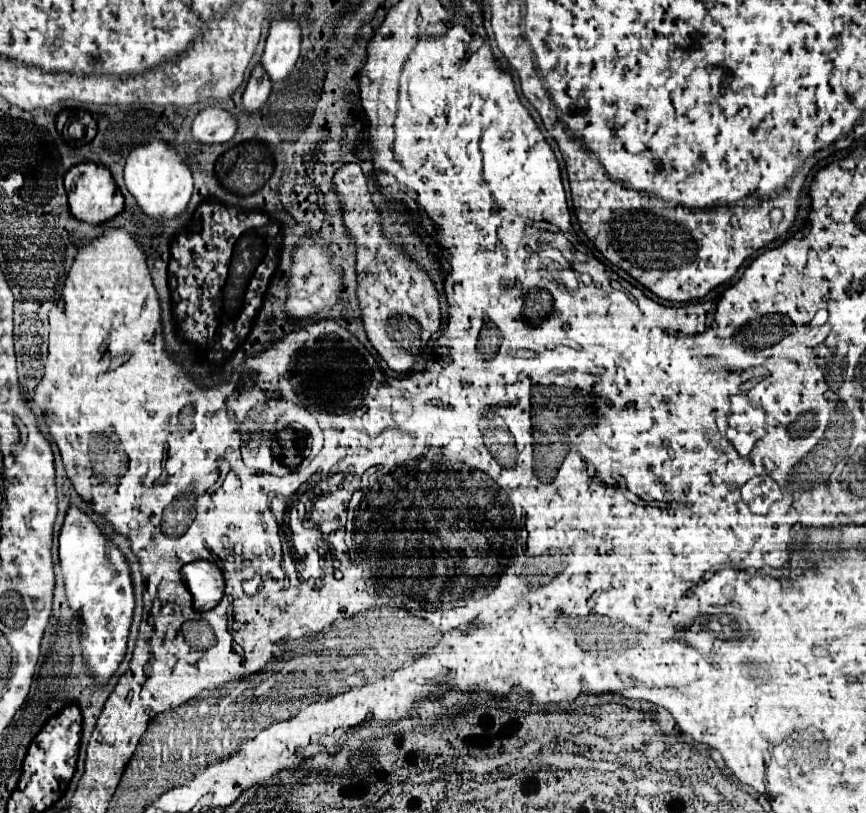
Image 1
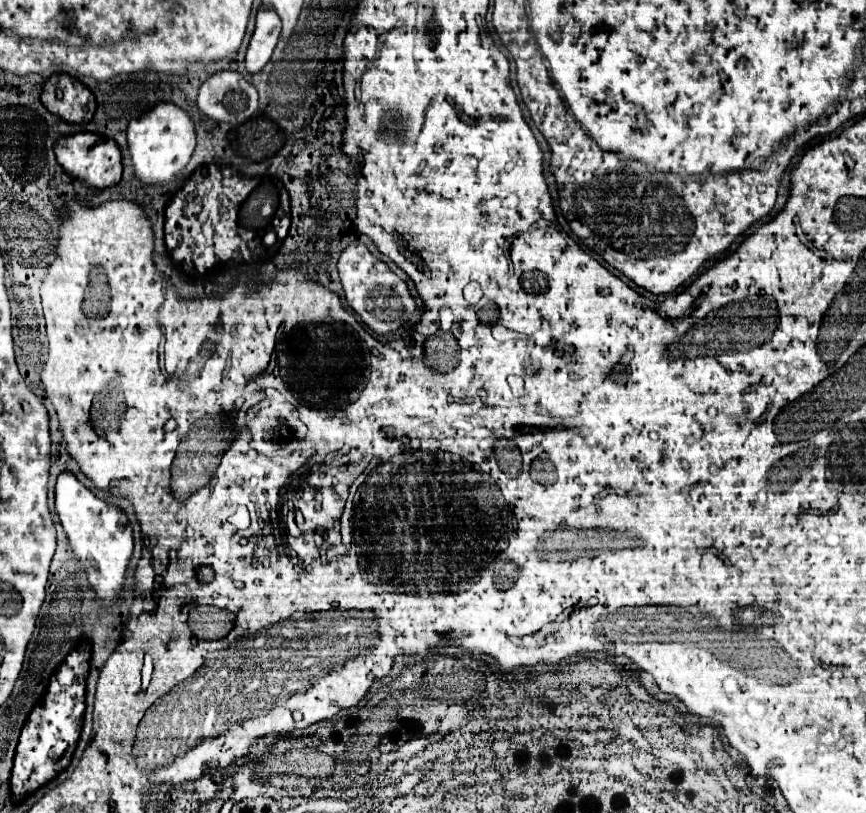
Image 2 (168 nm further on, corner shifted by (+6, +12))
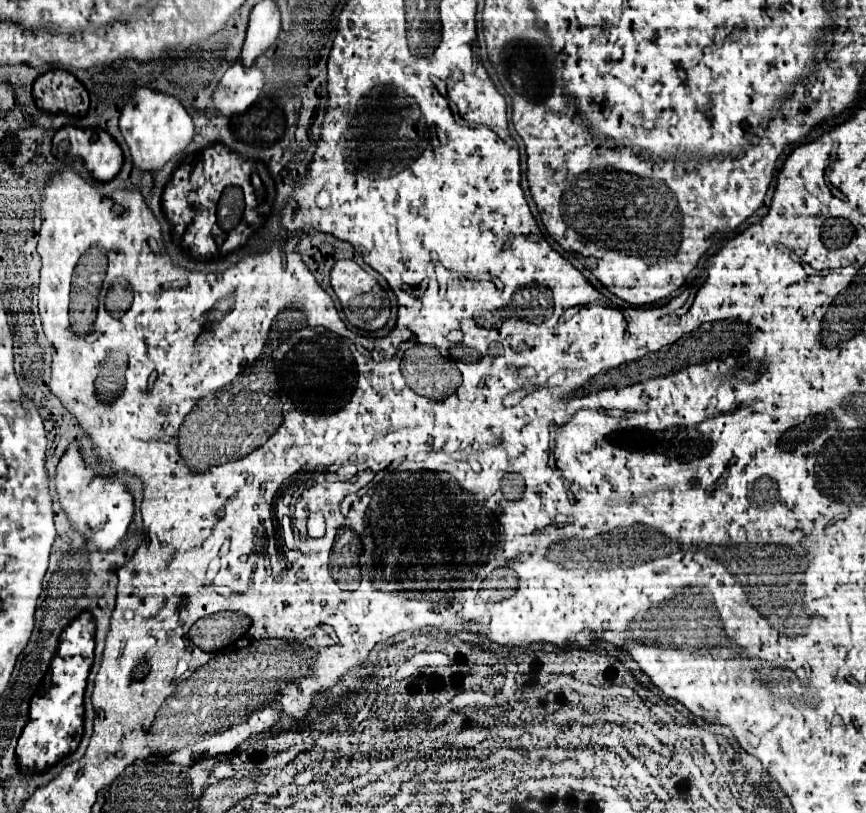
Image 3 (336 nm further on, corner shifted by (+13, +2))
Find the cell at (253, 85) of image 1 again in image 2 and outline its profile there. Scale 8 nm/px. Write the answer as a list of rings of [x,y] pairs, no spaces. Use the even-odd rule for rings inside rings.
[[[261,6],[257,12],[257,26],[245,56],[245,66],[249,74],[259,72],[269,62],[273,48],[279,42],[279,30],[281,30],[281,22],[275,10],[271,10],[271,6]]]

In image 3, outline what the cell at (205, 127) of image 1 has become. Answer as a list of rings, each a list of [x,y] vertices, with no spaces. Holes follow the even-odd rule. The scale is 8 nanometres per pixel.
[[[240,60],[234,62],[214,88],[212,100],[216,114],[230,118],[246,112],[258,98],[262,86],[264,76],[258,68],[244,68]]]

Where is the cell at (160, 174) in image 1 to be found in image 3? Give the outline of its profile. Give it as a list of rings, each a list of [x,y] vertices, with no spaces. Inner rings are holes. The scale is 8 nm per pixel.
[[[140,88],[122,110],[120,132],[130,148],[134,166],[142,172],[144,170],[158,172],[166,166],[166,162],[178,156],[178,152],[188,148],[194,136],[194,124],[188,112],[184,110],[184,106],[172,96],[164,96],[148,88]]]

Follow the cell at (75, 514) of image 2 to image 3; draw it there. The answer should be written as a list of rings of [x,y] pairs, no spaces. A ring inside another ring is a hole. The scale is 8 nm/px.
[[[72,444],[68,452],[62,456],[56,468],[54,482],[56,482],[56,494],[58,494],[60,508],[66,514],[68,522],[78,534],[82,534],[88,542],[92,542],[100,552],[112,550],[126,538],[128,526],[134,514],[134,500],[130,492],[124,488],[122,482],[100,478],[94,470],[86,468],[76,444]]]

